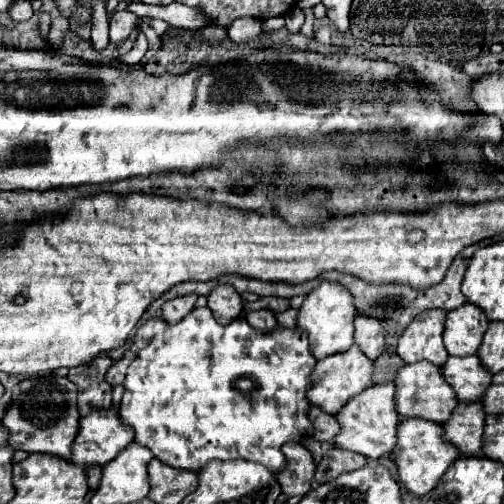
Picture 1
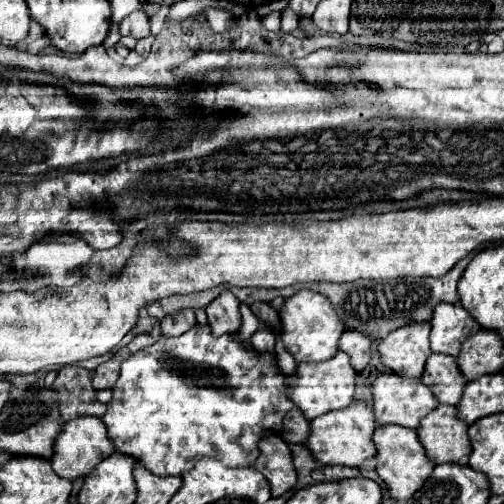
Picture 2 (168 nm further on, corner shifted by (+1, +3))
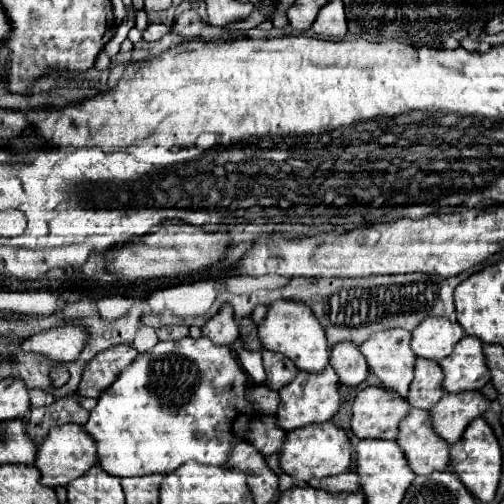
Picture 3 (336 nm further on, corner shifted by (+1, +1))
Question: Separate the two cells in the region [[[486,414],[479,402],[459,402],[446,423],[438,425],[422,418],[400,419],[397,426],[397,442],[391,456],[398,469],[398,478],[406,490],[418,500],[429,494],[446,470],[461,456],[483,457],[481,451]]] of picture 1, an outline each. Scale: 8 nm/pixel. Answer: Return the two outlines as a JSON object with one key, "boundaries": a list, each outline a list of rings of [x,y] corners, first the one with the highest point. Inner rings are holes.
{"boundaries":[[[[459,402],[457,408],[450,413],[449,420],[442,423],[442,438],[447,444],[454,446],[455,450],[464,457],[483,457],[481,451],[483,428],[485,424],[486,414],[479,402]]],[[[422,418],[400,419],[397,426],[397,442],[391,451],[391,456],[398,469],[398,478],[406,490],[418,500],[429,494],[438,481],[441,481],[446,470],[461,457],[454,446],[447,444],[442,438],[442,426]]]]}

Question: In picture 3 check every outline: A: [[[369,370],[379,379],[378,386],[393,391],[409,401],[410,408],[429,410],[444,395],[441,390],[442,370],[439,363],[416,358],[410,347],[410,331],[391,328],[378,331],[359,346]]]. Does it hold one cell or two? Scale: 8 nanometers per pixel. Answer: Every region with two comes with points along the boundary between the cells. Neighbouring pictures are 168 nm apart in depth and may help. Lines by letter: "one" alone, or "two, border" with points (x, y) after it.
A: two, border (415, 357), (413, 359), (412, 379), (405, 392), (406, 397)

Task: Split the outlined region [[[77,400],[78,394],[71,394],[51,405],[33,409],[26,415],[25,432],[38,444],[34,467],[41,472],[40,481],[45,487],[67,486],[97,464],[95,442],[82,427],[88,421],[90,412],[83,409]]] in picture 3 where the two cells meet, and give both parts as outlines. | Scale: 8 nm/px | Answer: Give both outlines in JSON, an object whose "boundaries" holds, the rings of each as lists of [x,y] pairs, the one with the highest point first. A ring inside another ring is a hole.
{"boundaries":[[[[71,394],[64,399],[55,400],[51,405],[33,409],[26,415],[25,432],[36,444],[41,444],[53,427],[76,423],[83,426],[89,419],[90,412],[78,403],[78,394]]],[[[67,423],[50,429],[43,442],[38,444],[34,467],[41,472],[40,481],[43,486],[67,486],[73,479],[84,475],[90,467],[97,464],[96,455],[95,442],[83,431],[83,427],[77,426],[76,423]]]]}

